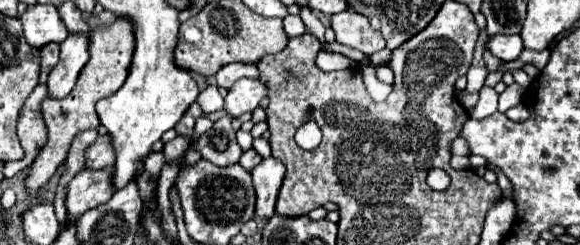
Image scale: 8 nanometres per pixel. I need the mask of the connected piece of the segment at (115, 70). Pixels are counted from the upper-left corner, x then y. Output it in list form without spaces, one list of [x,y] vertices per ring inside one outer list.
[[[118,17],[108,27],[102,25],[102,27],[90,29],[88,41],[90,41],[88,43],[90,61],[84,65],[84,69],[78,77],[78,85],[74,87],[74,93],[70,93],[70,97],[66,97],[62,101],[44,99],[44,103],[42,103],[42,113],[44,113],[44,121],[48,127],[48,143],[44,145],[44,149],[40,151],[40,155],[36,157],[36,161],[30,167],[30,175],[26,179],[26,187],[30,191],[38,191],[44,183],[48,183],[48,179],[54,175],[54,171],[66,161],[70,143],[76,137],[76,133],[98,127],[98,117],[96,117],[96,109],[94,109],[96,101],[114,95],[118,91],[118,87],[122,87],[122,81],[126,81],[126,73],[130,69],[130,61],[134,55],[132,21],[128,17]]]

